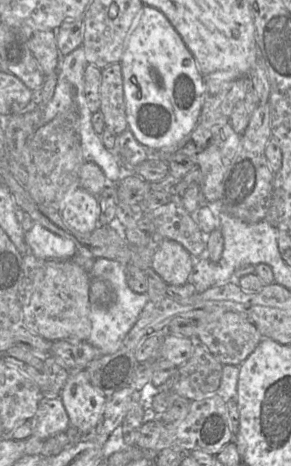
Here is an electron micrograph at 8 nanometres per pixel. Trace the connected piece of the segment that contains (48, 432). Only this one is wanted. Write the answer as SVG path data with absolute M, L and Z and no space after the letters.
M44 396L30 422L33 436L41 440L65 432L71 426L60 396Z

